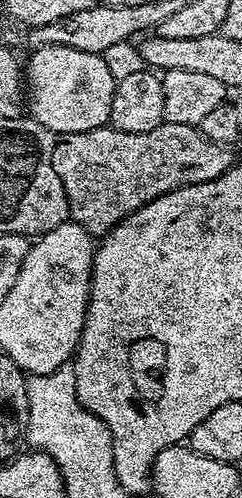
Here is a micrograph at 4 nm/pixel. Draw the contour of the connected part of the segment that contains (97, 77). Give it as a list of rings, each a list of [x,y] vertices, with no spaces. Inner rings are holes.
[[[44,44],[33,49],[30,61],[24,64],[24,88],[28,93],[28,112],[38,123],[53,132],[87,132],[105,128],[110,123],[112,94],[116,76],[110,73],[105,59],[96,54],[84,54],[84,50],[72,50],[68,46]]]

